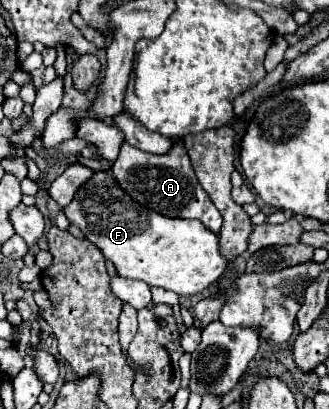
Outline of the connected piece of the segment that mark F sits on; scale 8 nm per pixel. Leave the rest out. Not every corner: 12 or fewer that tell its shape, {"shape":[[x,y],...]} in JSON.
{"shape":[[96,171],[64,213],[116,265],[190,297],[226,271],[218,233],[140,209]]}

